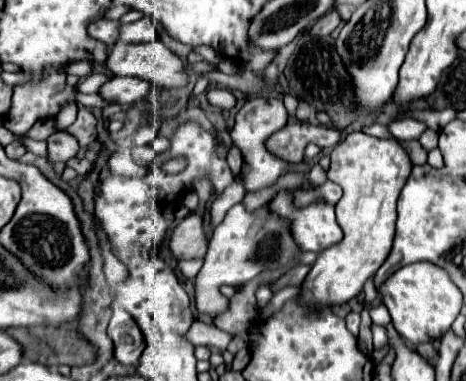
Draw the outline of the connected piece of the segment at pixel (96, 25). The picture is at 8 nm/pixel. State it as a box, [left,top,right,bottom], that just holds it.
[88,19,120,45]

